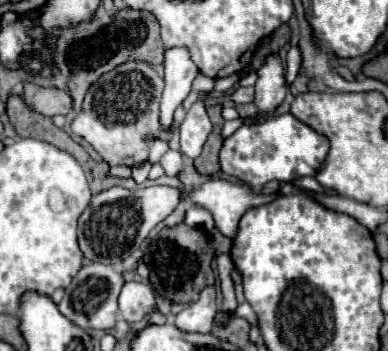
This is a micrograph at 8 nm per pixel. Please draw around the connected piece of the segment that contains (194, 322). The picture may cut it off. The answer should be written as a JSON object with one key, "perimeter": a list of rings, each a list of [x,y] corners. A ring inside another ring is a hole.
{"perimeter":[[[213,286],[201,290],[199,302],[189,304],[183,312],[177,314],[175,326],[187,332],[209,332],[213,326],[213,316],[217,314],[217,294]]]}

